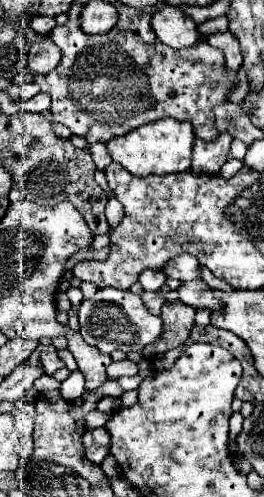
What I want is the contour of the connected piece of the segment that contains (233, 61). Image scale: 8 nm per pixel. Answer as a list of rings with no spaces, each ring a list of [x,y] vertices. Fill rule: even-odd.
[[[231,32],[207,36],[207,42],[223,52],[223,56],[225,56],[225,64],[227,64],[227,72],[239,72],[239,68],[241,68],[241,60],[243,60],[243,58],[241,58],[239,42],[235,40],[235,36],[231,36]]]

